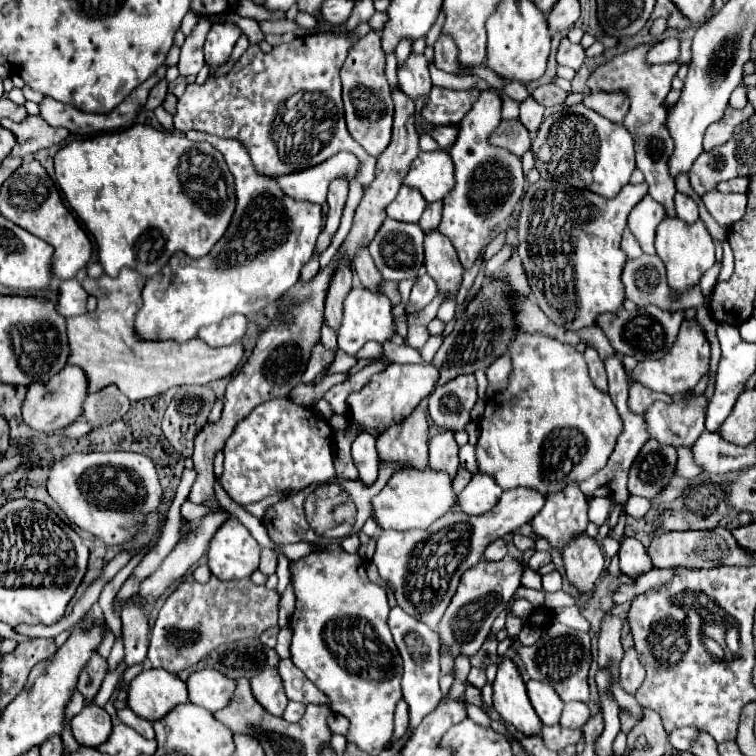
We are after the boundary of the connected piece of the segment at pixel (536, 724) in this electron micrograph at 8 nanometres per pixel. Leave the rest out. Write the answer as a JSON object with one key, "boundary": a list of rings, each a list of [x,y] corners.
{"boundary":[[[502,659],[498,663],[494,679],[494,709],[504,721],[512,723],[520,735],[534,735],[542,729],[542,721],[538,721],[538,715],[528,701],[526,685],[512,659]]]}

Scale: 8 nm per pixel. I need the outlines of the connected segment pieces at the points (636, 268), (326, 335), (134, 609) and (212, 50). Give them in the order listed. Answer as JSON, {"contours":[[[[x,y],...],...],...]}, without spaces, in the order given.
{"contours":[[[[642,253],[640,257],[636,259],[628,259],[626,265],[624,265],[624,271],[622,271],[622,283],[626,287],[626,299],[634,301],[636,305],[658,305],[658,307],[664,307],[664,309],[686,309],[686,307],[696,307],[698,313],[698,321],[712,345],[712,359],[710,359],[710,369],[712,369],[712,379],[710,379],[710,385],[706,389],[706,397],[710,399],[712,393],[714,393],[714,377],[716,377],[716,367],[718,367],[718,361],[720,361],[720,345],[718,345],[718,339],[716,339],[716,323],[708,317],[708,309],[704,307],[704,295],[700,291],[700,285],[694,285],[690,287],[688,291],[684,293],[674,293],[670,287],[668,287],[668,281],[666,281],[666,267],[662,265],[660,257],[658,255],[646,255]]],[[[324,321],[324,325],[322,325],[322,337],[320,337],[320,341],[326,345],[326,347],[330,347],[330,349],[338,349],[338,345],[336,345],[336,331],[330,327],[330,325],[326,325],[326,321]]],[[[128,601],[126,609],[120,613],[122,617],[122,633],[124,633],[124,647],[126,647],[126,665],[136,665],[146,661],[146,649],[148,649],[148,619],[142,613],[142,609]]],[[[212,25],[206,43],[204,43],[204,55],[206,55],[206,63],[210,67],[218,67],[222,63],[228,61],[234,43],[240,37],[240,29],[236,25]]]]}

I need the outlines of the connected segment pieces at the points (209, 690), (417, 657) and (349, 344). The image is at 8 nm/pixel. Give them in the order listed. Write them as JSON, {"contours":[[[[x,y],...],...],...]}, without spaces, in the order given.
{"contours":[[[[214,669],[194,671],[186,683],[188,683],[190,701],[198,707],[208,709],[210,713],[224,709],[230,703],[236,689],[234,679],[222,673],[216,673]]],[[[394,607],[390,611],[388,625],[394,635],[396,647],[404,659],[402,693],[404,693],[404,701],[408,703],[408,711],[410,711],[410,731],[414,731],[420,725],[420,721],[426,717],[426,713],[430,713],[430,709],[434,709],[434,705],[438,705],[438,701],[442,699],[442,693],[438,687],[440,639],[438,639],[438,631],[434,631],[428,625],[422,625],[422,621],[406,615],[400,607]]],[[[364,287],[350,289],[348,297],[344,299],[344,317],[342,317],[342,325],[338,331],[340,349],[344,349],[348,355],[354,355],[358,349],[364,347],[366,341],[384,343],[390,339],[392,333],[394,333],[394,317],[392,317],[390,299],[382,293],[376,293]]]]}

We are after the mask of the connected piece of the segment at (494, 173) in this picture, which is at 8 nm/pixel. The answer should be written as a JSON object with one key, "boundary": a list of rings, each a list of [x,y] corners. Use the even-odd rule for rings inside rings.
{"boundary":[[[494,89],[480,91],[476,103],[460,121],[458,139],[450,149],[456,183],[452,191],[444,197],[444,215],[438,229],[452,241],[464,267],[474,265],[474,261],[480,257],[482,247],[488,243],[492,229],[508,219],[524,193],[522,161],[516,155],[510,155],[506,149],[488,145],[488,135],[502,121],[500,111],[500,95]]]}

